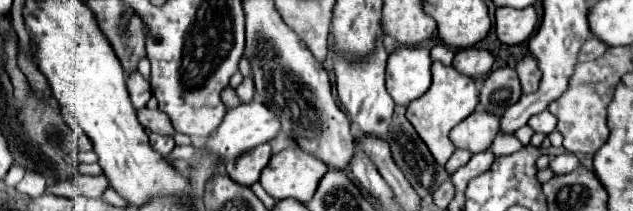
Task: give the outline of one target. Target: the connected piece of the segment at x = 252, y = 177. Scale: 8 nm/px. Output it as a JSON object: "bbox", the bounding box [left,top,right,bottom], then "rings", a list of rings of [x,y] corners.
{"bbox":[226,144,272,186],"rings":[[[260,144],[260,146],[252,148],[250,152],[238,156],[236,160],[228,160],[228,164],[226,164],[228,176],[242,186],[252,186],[254,182],[258,182],[260,172],[268,164],[270,156],[272,156],[270,146]]]}

